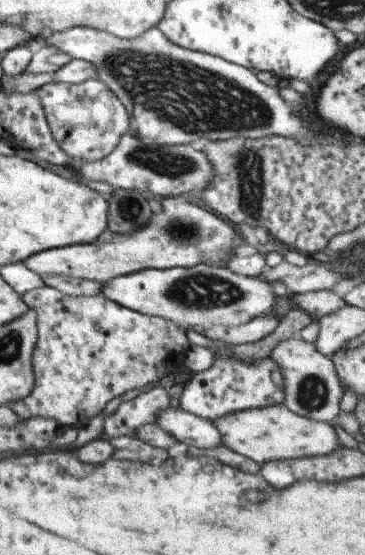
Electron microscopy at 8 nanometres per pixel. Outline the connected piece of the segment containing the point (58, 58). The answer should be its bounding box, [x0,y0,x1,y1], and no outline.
[24,39,73,73]

